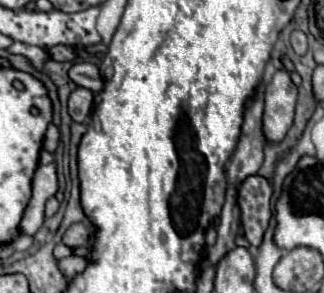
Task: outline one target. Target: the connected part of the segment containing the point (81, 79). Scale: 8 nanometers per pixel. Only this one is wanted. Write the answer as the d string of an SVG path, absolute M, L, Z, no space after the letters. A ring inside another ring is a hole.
M74 63L68 71L70 79L78 85L78 87L86 87L92 93L100 93L102 91L102 77L98 73L98 67L92 63Z

